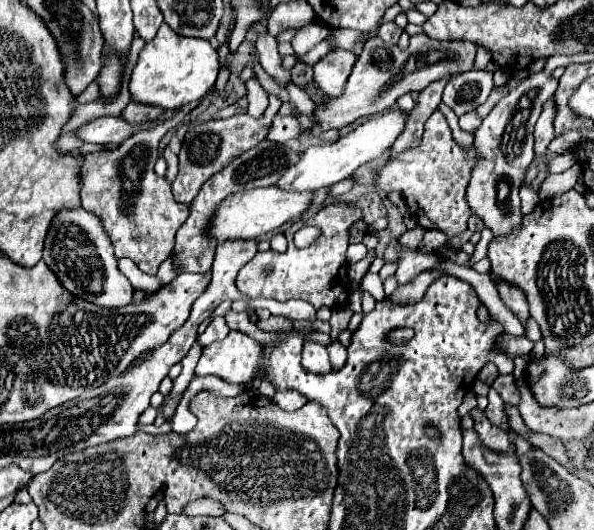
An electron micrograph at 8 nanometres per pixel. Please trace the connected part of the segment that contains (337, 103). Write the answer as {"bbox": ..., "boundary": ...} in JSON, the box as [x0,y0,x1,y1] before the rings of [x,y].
{"bbox":[317,34,475,130],"boundary":[[[417,34],[409,38],[409,48],[401,50],[397,44],[387,44],[379,36],[365,42],[361,56],[345,84],[345,90],[339,98],[327,98],[325,106],[317,106],[317,120],[323,130],[343,128],[353,124],[355,120],[371,114],[381,114],[389,110],[399,96],[409,92],[421,92],[431,82],[473,70],[475,62],[475,44],[455,40],[455,42],[437,42],[429,36]]]}

